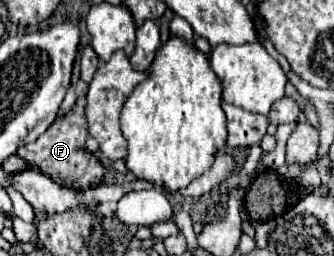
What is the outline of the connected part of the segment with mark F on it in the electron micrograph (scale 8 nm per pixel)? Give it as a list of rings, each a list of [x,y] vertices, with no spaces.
[[[79,95],[71,111],[65,113],[63,117],[57,117],[57,121],[35,143],[17,149],[17,157],[25,161],[25,167],[37,167],[43,175],[51,177],[55,183],[77,191],[95,189],[109,175],[109,169],[85,147],[85,141],[89,137],[89,129],[87,129],[89,125],[83,109],[85,109],[85,95]]]

